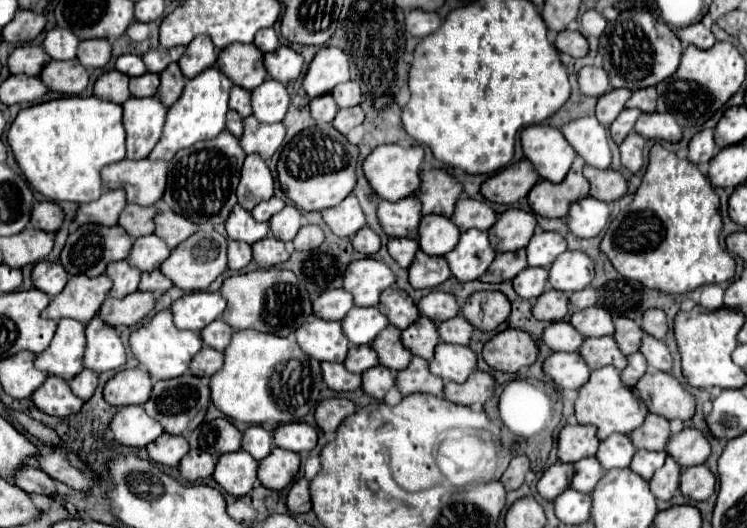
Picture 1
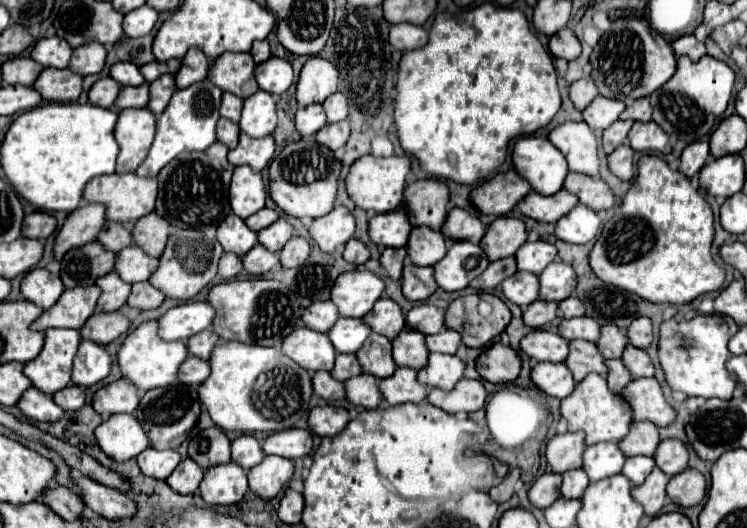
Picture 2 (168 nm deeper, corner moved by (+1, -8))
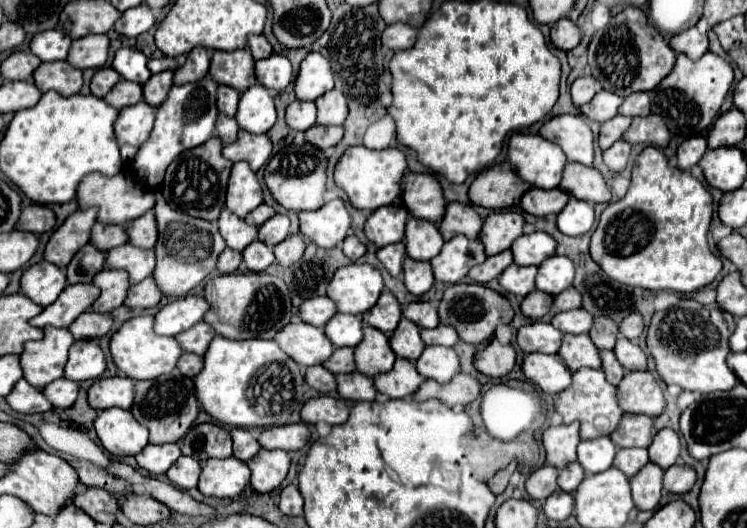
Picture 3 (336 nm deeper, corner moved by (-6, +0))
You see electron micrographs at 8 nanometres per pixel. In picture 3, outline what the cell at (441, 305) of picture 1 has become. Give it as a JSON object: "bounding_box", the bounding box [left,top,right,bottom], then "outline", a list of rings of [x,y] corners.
{"bounding_box":[403,301,439,327],"outline":[[[417,301],[417,303],[409,303],[407,309],[403,311],[403,315],[407,319],[411,319],[413,323],[417,323],[419,327],[437,327],[439,325],[439,315],[437,315],[437,307],[433,303],[425,303],[425,301]]]}

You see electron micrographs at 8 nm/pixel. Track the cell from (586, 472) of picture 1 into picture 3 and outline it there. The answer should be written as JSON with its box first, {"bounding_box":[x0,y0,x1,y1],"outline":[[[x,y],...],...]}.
{"bounding_box":[557,463,585,493],"outline":[[[569,463],[569,467],[565,467],[565,469],[559,473],[557,485],[559,485],[559,489],[565,491],[565,493],[575,493],[583,479],[585,479],[583,467],[581,467],[579,463]]]}

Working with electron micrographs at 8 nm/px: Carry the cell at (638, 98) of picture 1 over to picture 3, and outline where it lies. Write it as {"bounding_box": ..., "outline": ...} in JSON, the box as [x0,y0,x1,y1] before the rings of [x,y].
{"bounding_box":[619,93,651,117],"outline":[[[637,93],[637,95],[629,95],[625,97],[623,105],[619,107],[621,115],[629,115],[629,117],[645,117],[651,113],[651,101],[647,93]]]}

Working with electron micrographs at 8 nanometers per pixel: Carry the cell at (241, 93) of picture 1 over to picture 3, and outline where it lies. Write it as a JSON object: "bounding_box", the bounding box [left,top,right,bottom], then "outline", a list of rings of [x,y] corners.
{"bounding_box":[217,85,241,117],"outline":[[[219,85],[219,89],[217,89],[217,107],[219,107],[219,111],[225,113],[225,115],[229,115],[229,117],[235,117],[239,95],[241,93],[237,89]]]}

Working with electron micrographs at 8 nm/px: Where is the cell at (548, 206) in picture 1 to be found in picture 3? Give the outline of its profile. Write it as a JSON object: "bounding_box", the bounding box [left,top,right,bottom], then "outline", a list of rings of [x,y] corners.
{"bounding_box":[521,187,569,217],"outline":[[[531,187],[523,197],[521,197],[521,207],[525,213],[531,213],[535,217],[547,217],[547,215],[557,215],[565,203],[569,201],[569,193],[561,189],[539,189]]]}

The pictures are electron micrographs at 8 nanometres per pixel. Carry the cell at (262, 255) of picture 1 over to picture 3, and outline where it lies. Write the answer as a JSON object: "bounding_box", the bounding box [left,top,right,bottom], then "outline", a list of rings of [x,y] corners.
{"bounding_box":[243,241,275,273],"outline":[[[253,241],[251,245],[245,247],[245,251],[243,251],[243,261],[245,261],[245,265],[247,265],[249,271],[261,273],[261,271],[265,271],[271,263],[275,263],[275,255],[273,255],[273,251],[271,251],[265,243]]]}

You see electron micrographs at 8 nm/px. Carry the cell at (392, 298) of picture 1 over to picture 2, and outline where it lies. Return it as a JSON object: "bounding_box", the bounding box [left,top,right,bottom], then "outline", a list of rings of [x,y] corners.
{"bounding_box":[362,297,406,341],"outline":[[[380,297],[372,311],[362,317],[362,321],[378,335],[384,335],[388,337],[390,341],[404,329],[406,321],[404,321],[404,315],[402,315],[402,309],[398,307],[396,301],[388,299],[388,297]]]}

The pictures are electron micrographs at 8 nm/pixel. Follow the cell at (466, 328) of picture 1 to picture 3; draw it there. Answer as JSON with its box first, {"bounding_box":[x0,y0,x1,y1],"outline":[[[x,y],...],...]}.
{"bounding_box":[421,325,459,347],"outline":[[[439,325],[435,329],[421,329],[421,339],[427,345],[447,345],[447,347],[453,347],[459,341],[459,335],[457,335],[457,331],[453,331],[453,327]]]}

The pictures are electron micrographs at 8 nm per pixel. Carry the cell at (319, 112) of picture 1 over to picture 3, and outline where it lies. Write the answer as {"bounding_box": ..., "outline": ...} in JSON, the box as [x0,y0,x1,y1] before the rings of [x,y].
{"bounding_box":[287,101,317,131],"outline":[[[293,101],[287,107],[287,125],[295,131],[307,131],[317,121],[317,105],[313,101]]]}

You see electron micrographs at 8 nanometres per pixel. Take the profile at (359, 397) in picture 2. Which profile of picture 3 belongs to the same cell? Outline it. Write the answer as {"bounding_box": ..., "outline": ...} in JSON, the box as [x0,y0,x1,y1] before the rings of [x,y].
{"bounding_box":[337,371,377,401],"outline":[[[359,371],[337,375],[337,391],[343,399],[351,399],[351,401],[375,401],[377,397],[373,379],[369,375],[361,375]]]}

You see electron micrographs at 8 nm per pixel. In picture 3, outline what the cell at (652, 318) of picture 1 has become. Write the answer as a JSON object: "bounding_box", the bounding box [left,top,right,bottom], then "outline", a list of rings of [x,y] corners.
{"bounding_box":[619,313,645,341],"outline":[[[631,313],[629,317],[625,317],[625,321],[619,323],[619,331],[621,331],[627,339],[635,341],[635,339],[641,337],[641,333],[645,331],[643,315],[641,315],[641,313]]]}

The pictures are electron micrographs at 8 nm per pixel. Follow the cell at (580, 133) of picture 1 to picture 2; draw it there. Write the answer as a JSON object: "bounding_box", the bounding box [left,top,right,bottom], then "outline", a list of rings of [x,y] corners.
{"bounding_box":[546,121,598,175],"outline":[[[580,121],[580,123],[564,123],[554,127],[546,139],[562,151],[562,155],[568,161],[568,169],[584,175],[598,175],[598,141],[592,133],[592,129]]]}

